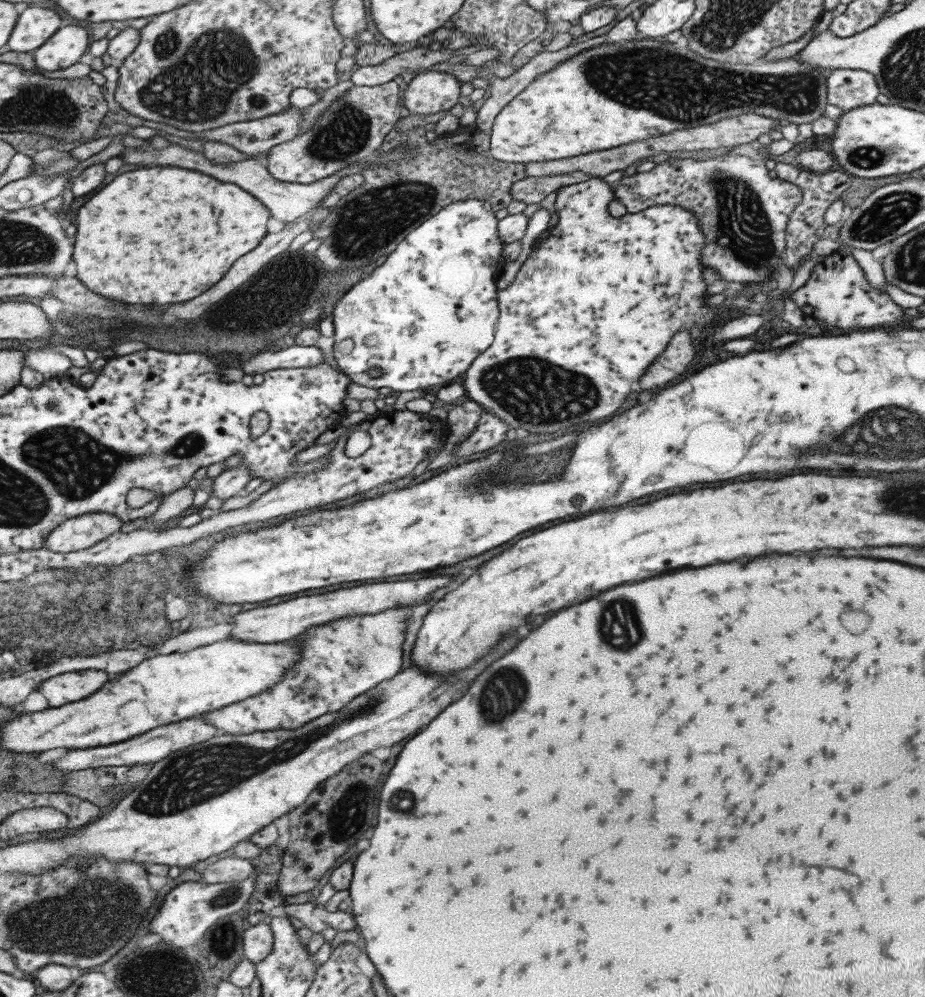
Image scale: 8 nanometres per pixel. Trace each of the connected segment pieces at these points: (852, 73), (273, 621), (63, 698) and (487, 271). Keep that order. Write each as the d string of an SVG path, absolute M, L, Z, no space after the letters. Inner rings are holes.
M830 69L825 81L826 104L847 112L876 102L880 93L875 77L864 70Z
M433 576L433 578L419 578L417 582L413 580L401 580L401 582L377 582L377 584L363 584L355 588L343 588L335 590L329 594L315 594L315 596L301 596L287 600L283 604L275 606L263 606L255 610L246 610L237 613L228 622L231 622L232 629L229 639L236 641L247 641L252 643L279 643L281 641L290 642L305 632L308 628L318 624L325 624L344 616L355 616L356 614L375 614L383 612L394 606L411 606L425 602L431 594L443 595L449 586L451 578L449 576Z
M95 669L64 672L47 677L47 680L43 680L36 690L46 698L49 707L57 708L65 703L87 698L107 682L108 675Z
M469 199L449 203L447 206L440 208L433 216L431 216L431 218L429 218L429 220L424 220L421 224L419 224L419 228L415 228L413 232L408 232L403 237L403 240L401 240L401 242L397 244L390 254L387 255L383 263L368 271L362 278L355 280L354 285L348 288L343 295L340 296L336 304L333 306L333 311L331 312L331 322L333 323L332 339L334 340L334 343L332 344L332 354L333 359L335 359L335 364L339 366L343 374L348 377L351 383L358 384L359 386L365 386L365 388L375 389L383 388L383 386L385 386L385 388L390 388L395 394L407 392L407 390L425 389L428 386L435 386L435 384L448 384L451 383L451 380L453 380L455 376L459 376L459 374L466 372L467 367L471 365L471 362L473 362L477 356L480 356L481 352L483 352L491 344L498 317L497 288L495 287L494 281L496 280L497 276L499 276L499 272L501 272L505 264L503 262L503 258L501 257L501 247L503 246L503 242L498 239L498 232L496 232L498 221L495 219L494 213L495 212L491 210L491 205L485 200ZM369 368L379 368L379 370L381 370L381 374L379 374L379 376L375 376L375 378L369 377L367 374L367 372L369 372Z

